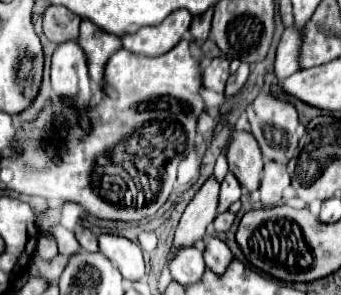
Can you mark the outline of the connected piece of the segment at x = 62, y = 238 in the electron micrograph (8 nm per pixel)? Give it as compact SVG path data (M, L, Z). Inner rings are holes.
M56 225L50 231L50 235L55 239L58 245L58 251L64 255L74 255L79 252L79 243L72 232Z

